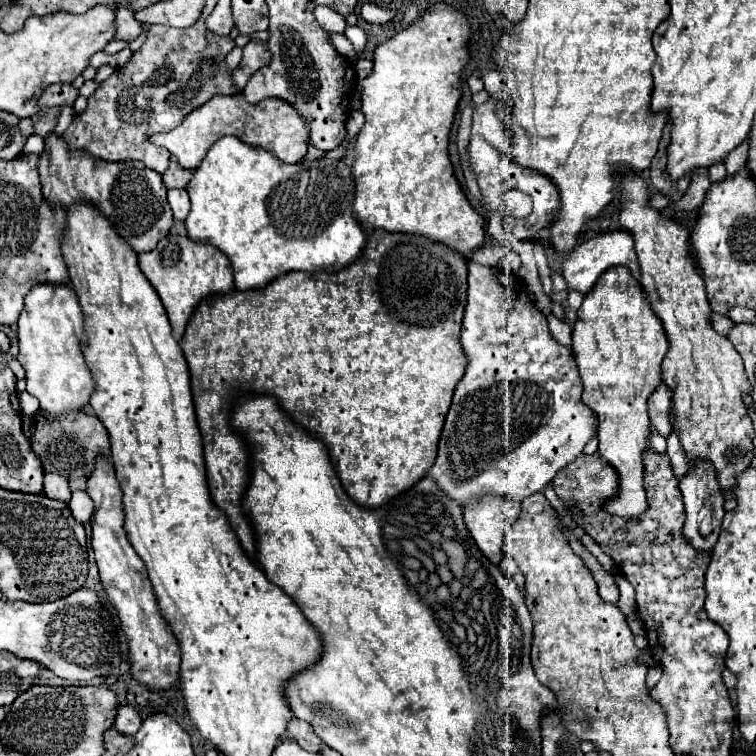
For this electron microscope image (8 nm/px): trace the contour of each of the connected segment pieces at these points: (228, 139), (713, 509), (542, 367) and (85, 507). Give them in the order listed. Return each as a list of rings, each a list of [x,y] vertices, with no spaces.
[[[223,136],[221,140],[217,140],[207,156],[203,158],[203,162],[199,164],[199,168],[193,172],[191,182],[187,184],[187,194],[191,198],[191,210],[189,216],[185,220],[187,226],[187,234],[193,242],[205,242],[211,244],[215,248],[219,248],[231,262],[233,266],[233,274],[235,274],[235,288],[237,290],[253,290],[253,288],[263,288],[267,282],[271,282],[273,278],[279,278],[279,274],[289,274],[289,272],[317,272],[319,268],[323,268],[325,272],[337,272],[353,262],[357,262],[357,258],[361,256],[361,250],[365,246],[365,232],[363,228],[357,224],[357,220],[351,214],[351,206],[353,206],[353,178],[351,178],[351,170],[349,166],[345,166],[343,160],[331,160],[331,158],[321,158],[321,160],[301,160],[297,164],[285,164],[281,160],[277,160],[273,154],[269,154],[267,150],[257,150],[251,148],[247,144],[243,144],[237,136]]]
[[[697,460],[697,462],[689,462],[689,474],[681,480],[679,484],[681,494],[683,494],[683,502],[685,502],[685,526],[683,526],[683,534],[685,540],[695,548],[695,550],[703,550],[703,552],[711,552],[713,546],[717,544],[719,538],[719,530],[721,530],[721,522],[725,516],[723,510],[723,492],[715,480],[715,470],[709,462]]]
[[[469,260],[469,290],[467,290],[467,306],[465,306],[465,316],[463,316],[463,326],[461,326],[461,348],[467,356],[467,368],[463,378],[459,380],[455,394],[453,394],[453,402],[451,408],[447,412],[445,418],[445,426],[443,426],[443,434],[439,440],[439,454],[435,464],[429,470],[429,478],[433,478],[437,482],[437,486],[441,486],[441,490],[449,496],[455,498],[459,502],[459,506],[469,506],[477,500],[481,500],[483,496],[505,496],[511,498],[515,502],[525,500],[527,496],[541,492],[553,478],[555,474],[567,466],[569,462],[573,462],[585,448],[585,444],[595,436],[597,432],[597,416],[593,414],[593,410],[589,410],[583,402],[581,402],[581,378],[577,372],[577,364],[573,362],[569,350],[565,346],[561,346],[559,342],[555,342],[555,338],[549,332],[549,324],[547,318],[537,310],[537,306],[533,304],[531,296],[527,294],[527,288],[515,280],[511,280],[507,274],[503,274],[497,268],[491,266],[483,266],[479,262]]]
[[[73,490],[71,500],[69,500],[69,508],[71,508],[77,522],[87,524],[93,514],[93,500],[87,496],[85,490]]]

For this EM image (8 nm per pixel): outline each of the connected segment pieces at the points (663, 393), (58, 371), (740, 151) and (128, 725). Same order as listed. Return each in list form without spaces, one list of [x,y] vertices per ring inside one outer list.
[[[659,384],[657,390],[649,398],[649,418],[651,418],[651,426],[661,436],[667,438],[671,434],[671,424],[669,424],[669,388],[665,384]]]
[[[35,286],[25,296],[25,308],[19,316],[19,362],[27,372],[27,392],[39,400],[39,406],[49,416],[65,416],[75,410],[83,410],[95,390],[95,380],[83,358],[85,346],[85,316],[77,294],[69,286]]]
[[[745,140],[741,146],[737,146],[729,156],[727,156],[727,162],[725,162],[725,168],[727,168],[727,176],[735,176],[739,174],[739,170],[743,170],[745,162],[747,162],[747,142]]]
[[[119,706],[113,728],[117,728],[125,736],[133,736],[139,730],[139,726],[141,726],[139,714],[131,706]]]

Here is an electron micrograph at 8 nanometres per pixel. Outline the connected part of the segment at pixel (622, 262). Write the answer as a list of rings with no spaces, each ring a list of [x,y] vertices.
[[[605,232],[603,236],[595,236],[591,240],[585,240],[563,262],[563,278],[567,280],[569,288],[575,288],[575,290],[587,294],[595,286],[597,278],[611,266],[627,266],[631,270],[633,278],[637,278],[637,280],[641,278],[639,260],[635,254],[635,242],[629,232]]]

